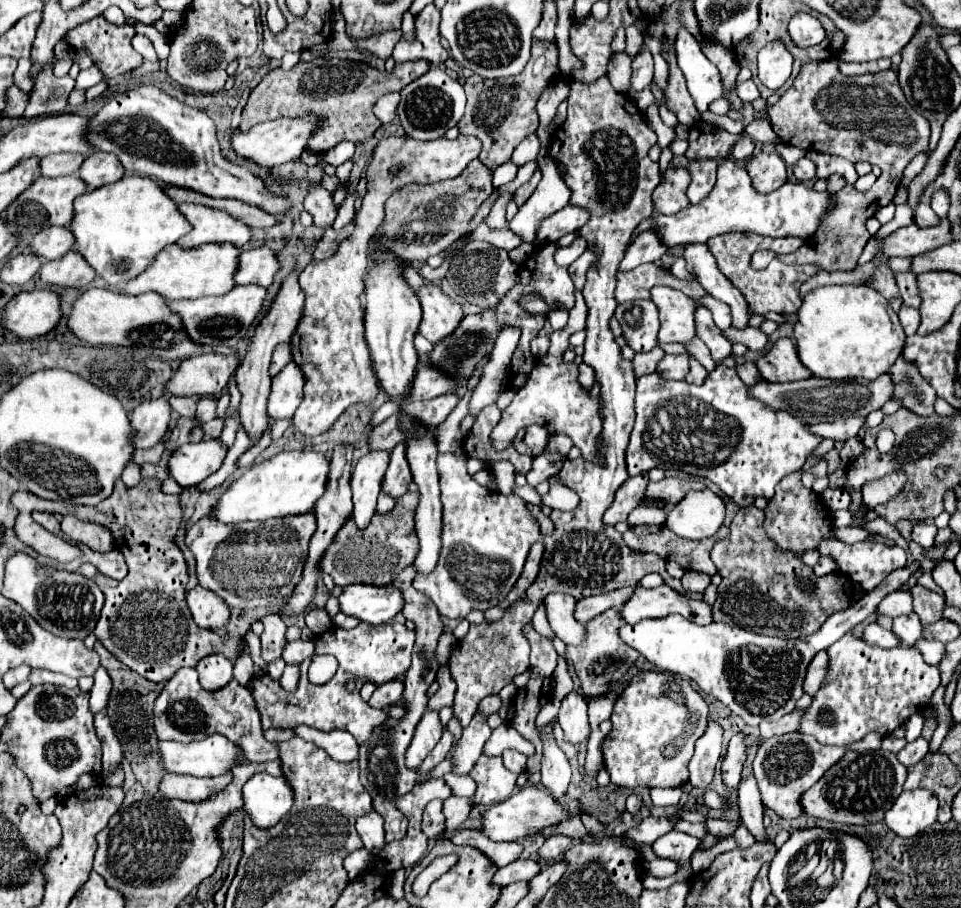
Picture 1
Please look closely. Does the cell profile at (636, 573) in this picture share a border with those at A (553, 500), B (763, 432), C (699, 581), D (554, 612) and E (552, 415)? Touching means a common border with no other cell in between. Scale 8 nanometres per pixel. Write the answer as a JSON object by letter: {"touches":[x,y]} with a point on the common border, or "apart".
{"A":{"touches":[575,493]},"B":{"touches":[631,430]},"C":{"touches":[683,585]},"D":{"touches":[560,592]},"E":{"touches":[599,436]}}

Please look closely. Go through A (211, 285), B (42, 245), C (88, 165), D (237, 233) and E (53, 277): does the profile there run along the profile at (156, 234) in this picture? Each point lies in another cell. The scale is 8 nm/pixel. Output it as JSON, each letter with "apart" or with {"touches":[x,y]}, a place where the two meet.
{"A":{"touches":[149,266]},"B":{"touches":[73,237]},"C":{"touches":[106,184]},"D":{"touches":[188,222]},"E":{"touches":[86,261]}}

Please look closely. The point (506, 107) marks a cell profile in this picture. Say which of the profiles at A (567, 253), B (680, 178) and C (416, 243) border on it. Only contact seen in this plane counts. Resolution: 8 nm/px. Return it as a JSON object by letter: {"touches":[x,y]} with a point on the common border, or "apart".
{"A":"apart","B":"apart","C":{"touches":[485,164]}}

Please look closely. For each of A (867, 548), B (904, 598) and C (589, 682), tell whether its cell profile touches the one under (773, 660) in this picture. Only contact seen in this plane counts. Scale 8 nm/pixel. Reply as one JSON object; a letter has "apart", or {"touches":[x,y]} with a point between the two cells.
{"A":{"touches":[886,577]},"B":{"touches":[886,595]},"C":{"touches":[625,642]}}

